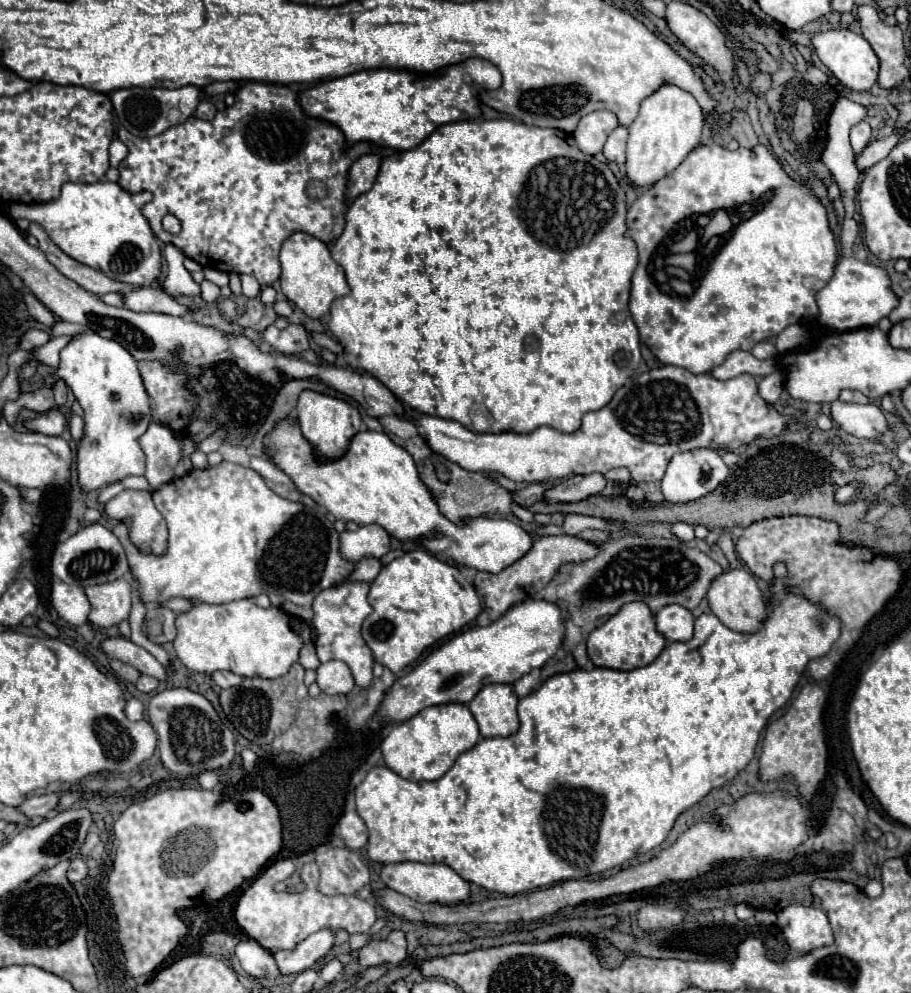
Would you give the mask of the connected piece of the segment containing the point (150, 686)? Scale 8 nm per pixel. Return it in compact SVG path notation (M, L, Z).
M142 675L142 677L138 679L136 687L138 687L138 691L142 691L142 693L152 693L152 691L158 689L158 679L148 677L148 675Z

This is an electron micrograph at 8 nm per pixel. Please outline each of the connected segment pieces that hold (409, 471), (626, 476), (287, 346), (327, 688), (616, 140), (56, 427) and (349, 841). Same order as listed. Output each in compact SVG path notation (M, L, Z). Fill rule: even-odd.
M292 419L280 421L264 443L274 465L280 467L304 495L326 507L336 519L354 521L358 525L376 523L386 529L390 537L400 541L418 539L426 551L448 557L448 561L458 567L500 573L504 567L524 557L534 543L528 531L508 519L468 517L462 525L448 521L438 511L434 495L422 483L412 455L398 447L386 433L358 433L350 441L346 455L330 463L318 463L314 459L312 447Z
M620 467L620 469L612 469L606 473L606 477L610 481L618 481L618 483L630 483L632 477L630 477L630 471L626 467Z
M270 325L262 333L262 337L266 343L270 343L282 355L300 355L310 349L308 331L302 325L288 325L284 331Z
M330 659L316 669L316 683L326 695L346 695L354 689L354 677L344 661Z
M616 127L604 145L604 157L608 161L618 163L620 169L624 169L624 161L626 161L626 139L628 139L628 129Z
M52 409L48 413L38 415L36 419L26 421L26 427L34 429L36 433L44 433L44 435L60 435L66 427L66 417L58 409Z
M348 811L340 823L338 823L338 831L346 843L348 849L358 851L368 843L368 829L366 823L362 821L362 817L356 811Z

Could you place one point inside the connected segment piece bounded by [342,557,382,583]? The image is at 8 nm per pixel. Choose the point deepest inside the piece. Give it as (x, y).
(366, 570)

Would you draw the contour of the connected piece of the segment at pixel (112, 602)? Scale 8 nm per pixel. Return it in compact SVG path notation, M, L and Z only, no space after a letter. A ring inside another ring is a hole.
M116 579L116 583L102 583L84 589L92 611L88 621L94 627L112 627L128 619L132 605L132 585L126 579Z

